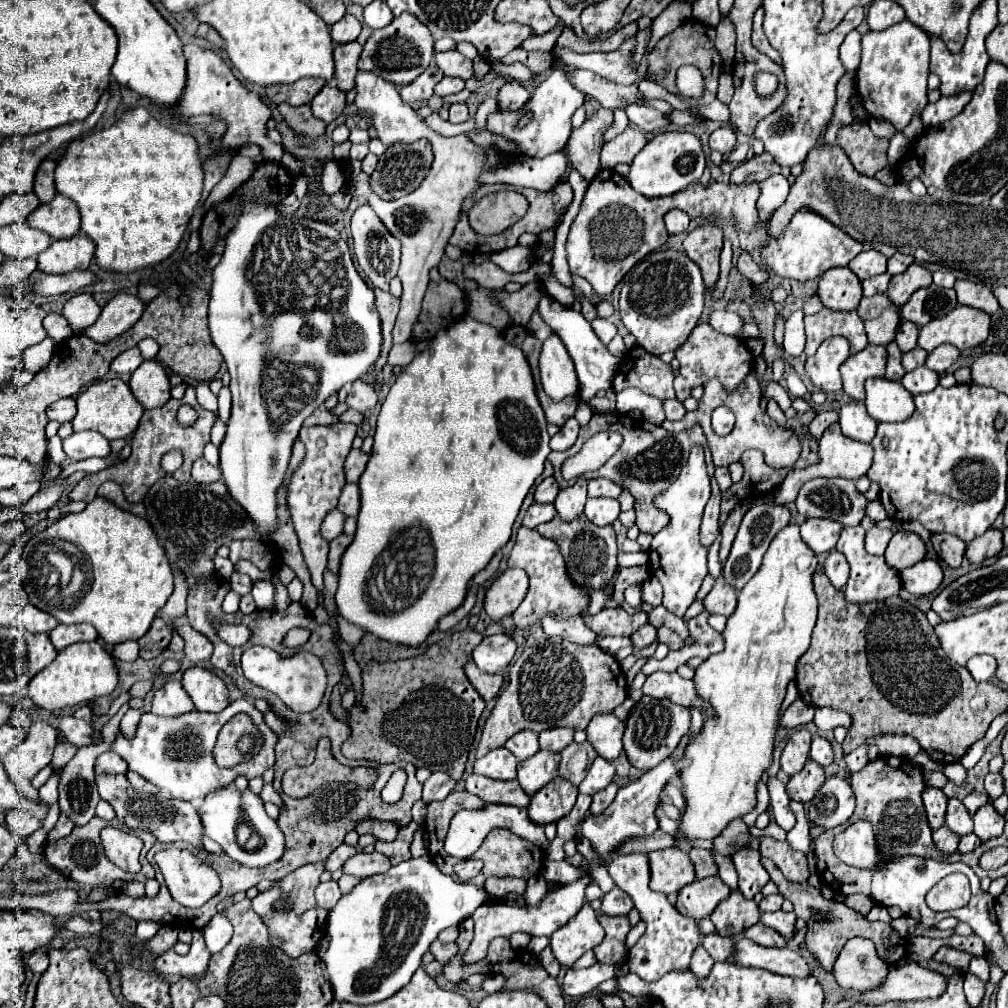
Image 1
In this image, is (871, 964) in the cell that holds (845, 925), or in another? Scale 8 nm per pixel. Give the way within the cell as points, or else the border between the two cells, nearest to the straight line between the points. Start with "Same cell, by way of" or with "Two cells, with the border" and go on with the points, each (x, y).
Two cells, with the border (831, 971), (841, 949), (855, 937), (872, 940), (875, 944), (877, 955), (889, 963)

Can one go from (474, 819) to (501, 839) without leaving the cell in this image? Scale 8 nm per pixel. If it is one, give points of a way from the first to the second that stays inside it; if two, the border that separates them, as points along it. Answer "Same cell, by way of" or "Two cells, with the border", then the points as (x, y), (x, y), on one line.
Two cells, with the border (473, 857), (474, 853), (484, 843), (487, 835), (494, 828), (509, 830), (516, 834), (516, 836), (529, 840), (532, 844), (545, 851)

